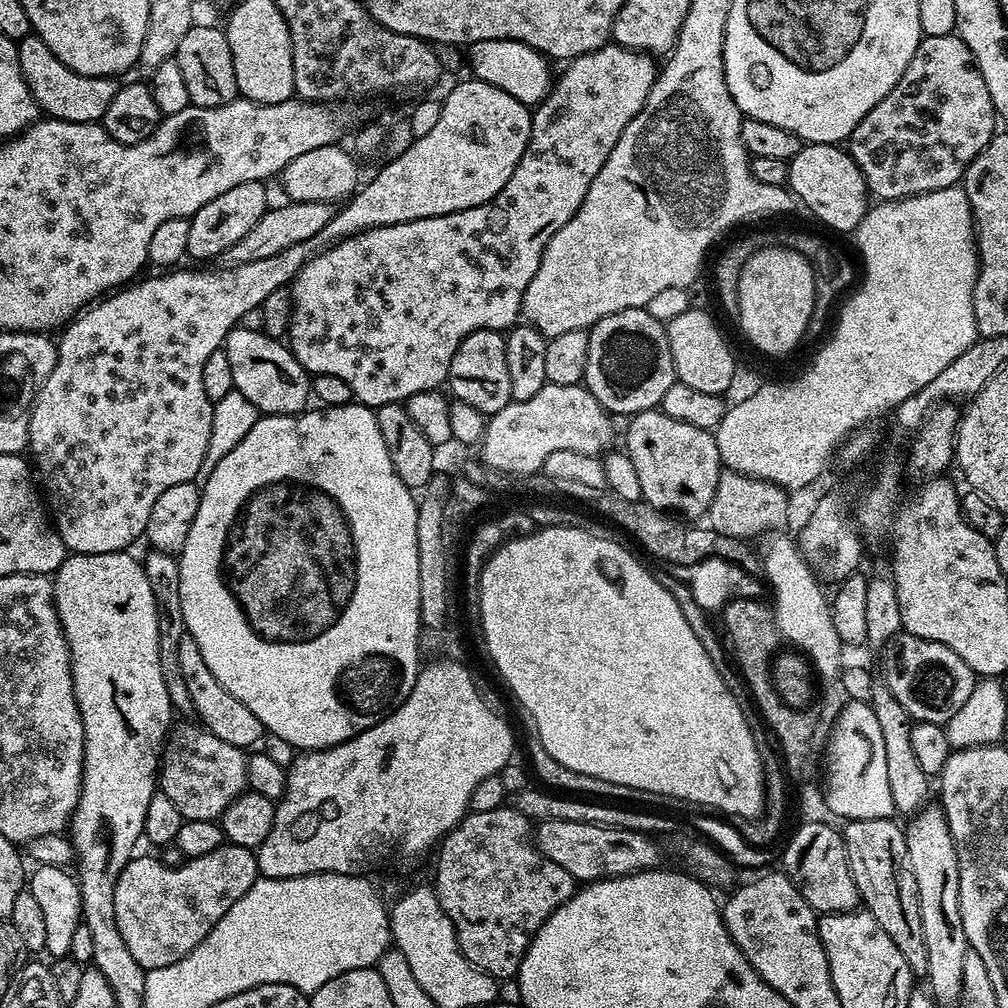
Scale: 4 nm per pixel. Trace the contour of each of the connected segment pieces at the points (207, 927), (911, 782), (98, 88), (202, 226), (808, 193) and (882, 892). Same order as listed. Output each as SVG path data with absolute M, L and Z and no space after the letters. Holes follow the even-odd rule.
M227 842L221 844L218 850L210 850L210 854L185 859L180 862L184 864L177 868L167 868L152 856L139 856L129 860L116 878L114 918L130 954L134 954L136 961L146 970L170 966L186 958L186 954L190 954L190 950L194 950L194 946L198 946L198 942L210 934L222 914L226 914L226 910L230 910L230 906L234 906L234 902L238 902L238 898L242 898L242 894L246 894L246 890L250 890L258 878L255 851Z
M876 682L870 701L874 710L874 718L878 718L878 727L882 729L882 742L886 742L886 778L890 778L890 798L894 798L894 806L899 815L911 818L924 807L928 796L930 778L922 770L917 756L910 746L910 730L914 721L895 700L894 694L884 682ZM928 796L928 797L927 797Z
M29 34L18 41L16 49L22 74L26 78L26 86L45 117L79 124L103 121L107 107L118 89L117 81L113 77L87 76L70 70L70 66L61 62L52 53L50 46L46 46L46 42L42 42L42 38L35 34Z
M259 180L254 182L242 182L239 186L233 186L226 190L226 194L218 194L211 202L206 202L202 210L198 210L190 217L190 242L188 243L188 256L191 259L204 260L200 262L212 262L215 258L223 257L236 242L246 237L264 212L270 208L268 192L265 185Z
M805 143L787 161L787 187L825 224L836 232L851 233L862 222L870 207L870 193L862 178L862 170L840 144Z
M874 818L873 820L850 820L843 825L842 835L848 846L848 865L850 874L854 874L854 882L858 886L863 907L874 918L878 918L878 926L890 934L894 946L898 946L902 958L906 958L906 966L910 966L913 977L927 977L930 958L926 958L926 934L922 934L922 914L918 906L918 882L914 882L914 870L910 870L910 858L906 850L905 829L895 824L895 819Z

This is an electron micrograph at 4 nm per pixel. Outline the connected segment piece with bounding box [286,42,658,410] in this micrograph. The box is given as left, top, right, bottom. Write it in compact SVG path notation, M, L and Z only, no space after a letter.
M609 42L603 44L598 50L590 54L582 54L578 58L567 61L564 73L555 77L552 85L552 91L541 104L535 105L532 112L532 133L530 142L514 170L510 174L510 182L502 186L500 193L490 202L482 206L474 206L466 210L458 210L454 214L442 214L434 218L418 218L414 222L402 222L394 226L382 226L381 228L370 228L365 232L359 232L353 236L347 236L344 240L339 240L331 248L325 248L323 252L318 253L314 258L310 258L290 285L292 294L292 317L288 322L286 333L286 344L291 352L302 365L305 371L312 376L321 376L322 374L334 374L350 386L353 397L359 403L373 410L387 403L401 403L408 401L412 395L422 391L439 389L448 379L450 362L454 358L454 350L464 340L465 336L474 334L474 330L494 330L495 332L504 332L511 329L513 325L521 319L520 307L522 298L526 294L526 286L530 286L530 278L538 274L538 266L542 262L542 254L546 250L546 242L582 206L582 198L586 198L586 190L590 190L590 182L598 178L598 170L602 170L602 162L610 158L610 150L622 138L622 130L632 119L642 110L646 98L650 94L650 86L654 86L658 64L655 64L651 55L635 52L632 48L623 48L620 44Z

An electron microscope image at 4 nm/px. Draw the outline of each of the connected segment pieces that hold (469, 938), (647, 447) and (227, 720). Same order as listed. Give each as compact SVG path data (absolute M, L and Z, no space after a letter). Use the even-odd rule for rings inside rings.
M509 806L485 812L469 811L440 841L438 851L440 857L436 860L434 891L454 926L462 954L487 976L495 976L497 981L504 982L507 976L508 979L515 977L532 937L548 915L572 897L578 887L577 881L562 870L558 862L550 862L536 849L530 835L529 819Z
M661 410L640 412L631 417L627 424L628 433L624 436L623 447L630 462L634 462L634 474L638 474L643 501L665 510L707 510L715 496L722 471L715 435L709 429L679 421Z
M185 634L178 642L178 670L182 674L182 682L186 682L186 690L190 690L192 712L200 715L199 723L207 728L210 734L214 734L214 738L222 738L222 742L230 742L230 746L245 750L255 749L265 735L265 724L254 714L254 710L250 706L246 706L242 700L234 698L234 694L230 694L226 690L226 686L222 686L222 682L218 682L218 678L214 678L210 666L200 668L200 664L196 664L196 672L192 672L192 668L188 668L188 664L184 664L184 660L188 660L188 656L184 656L184 652L188 652L188 648L184 648L184 644L196 644L196 637ZM196 692L204 692L204 704L200 704L200 696L196 696Z

